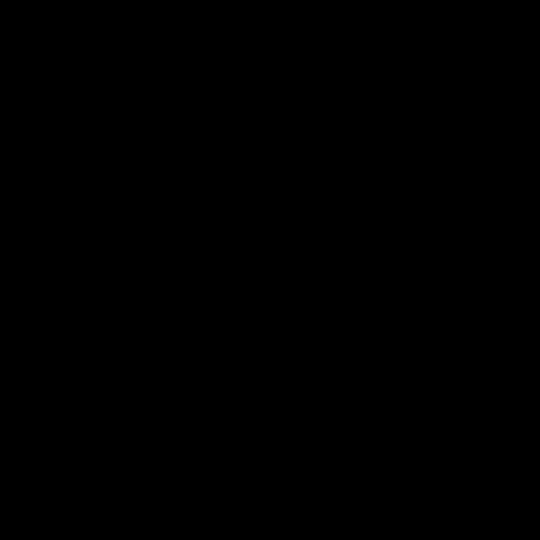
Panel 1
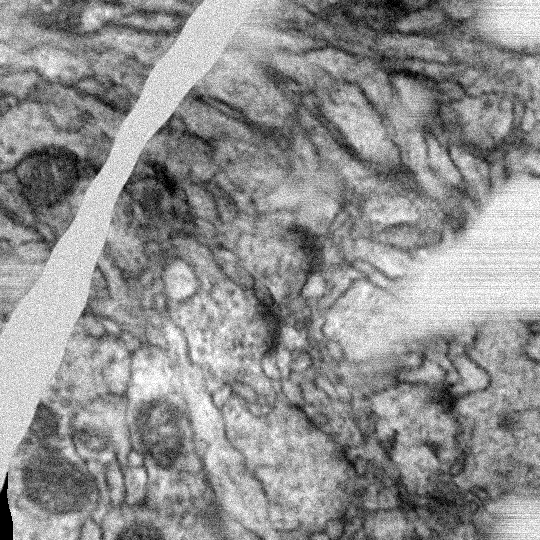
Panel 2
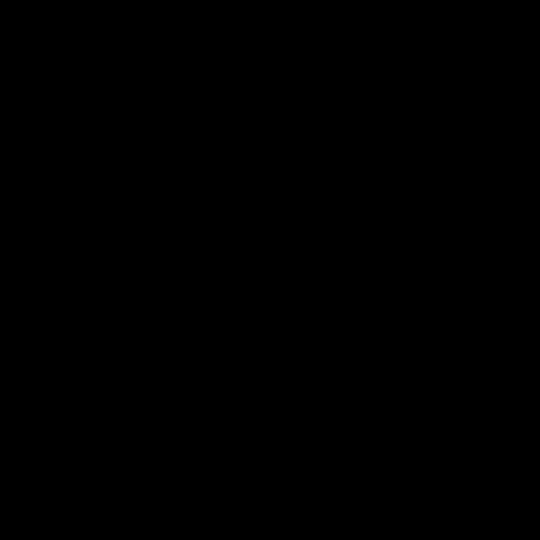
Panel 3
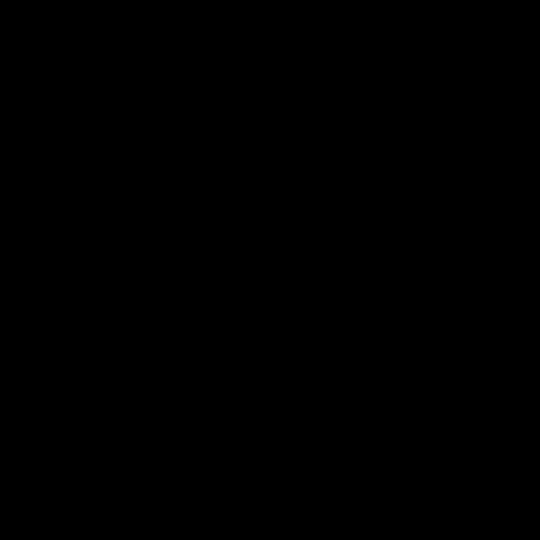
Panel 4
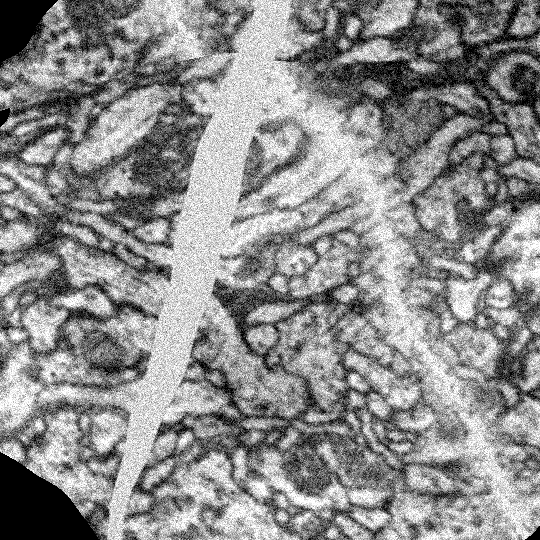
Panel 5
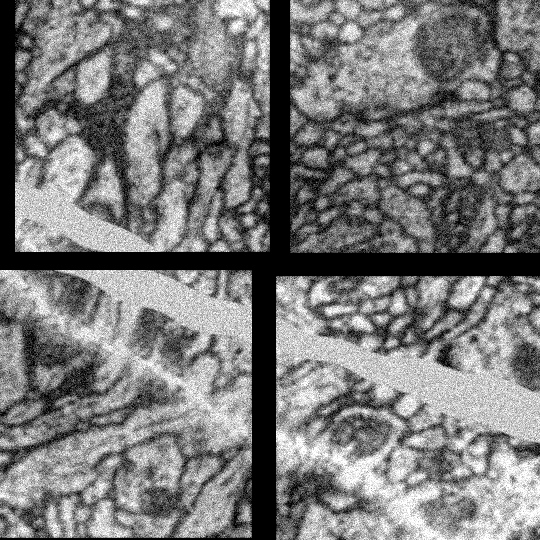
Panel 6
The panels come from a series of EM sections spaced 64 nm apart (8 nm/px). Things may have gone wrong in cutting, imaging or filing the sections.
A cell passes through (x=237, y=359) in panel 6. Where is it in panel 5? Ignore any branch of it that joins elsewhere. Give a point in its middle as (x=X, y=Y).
(x=314, y=341)

